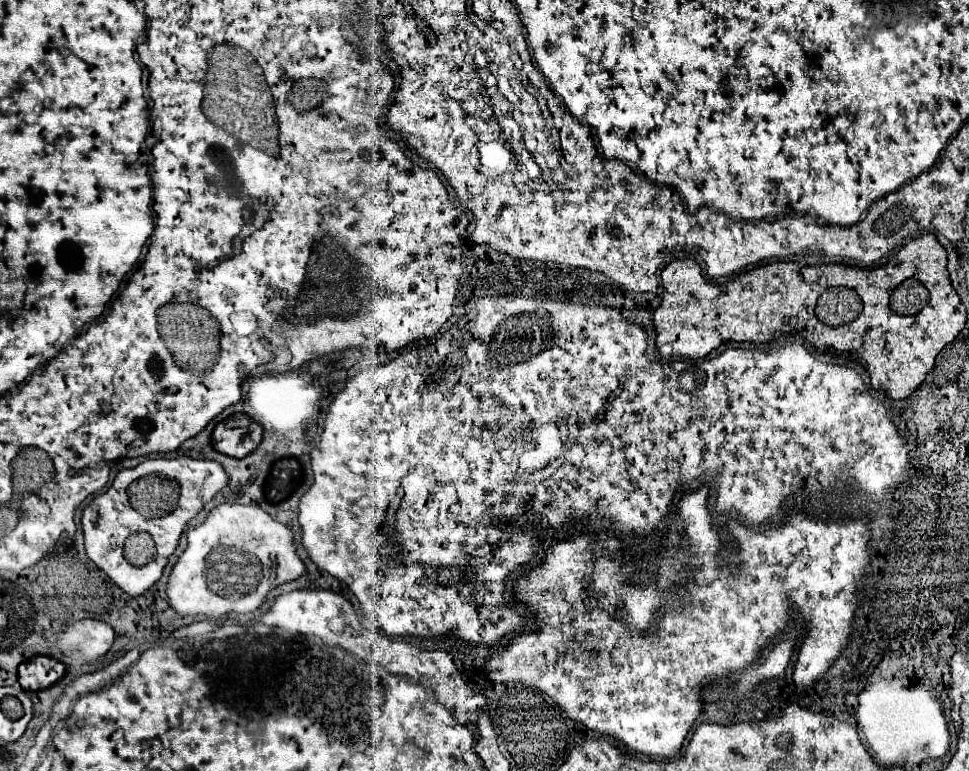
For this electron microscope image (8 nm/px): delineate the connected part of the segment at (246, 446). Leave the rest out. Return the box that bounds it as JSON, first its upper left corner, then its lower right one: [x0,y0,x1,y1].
[212,414,264,458]

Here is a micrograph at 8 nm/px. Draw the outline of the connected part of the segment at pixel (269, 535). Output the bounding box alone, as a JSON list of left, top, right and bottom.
[166,504,306,626]

